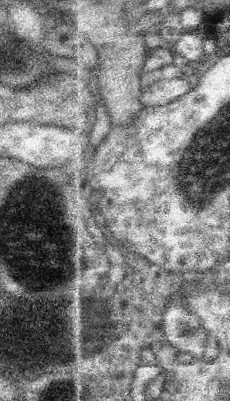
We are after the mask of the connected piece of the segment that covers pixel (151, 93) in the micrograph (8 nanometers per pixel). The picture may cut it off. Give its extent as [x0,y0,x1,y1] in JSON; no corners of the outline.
[143,77,191,107]

